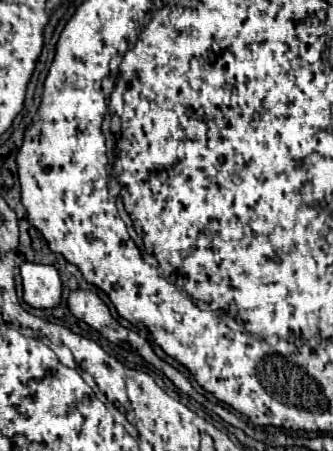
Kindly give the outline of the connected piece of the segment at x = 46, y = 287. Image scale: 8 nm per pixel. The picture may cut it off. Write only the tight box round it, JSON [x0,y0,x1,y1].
[22,263,62,309]

